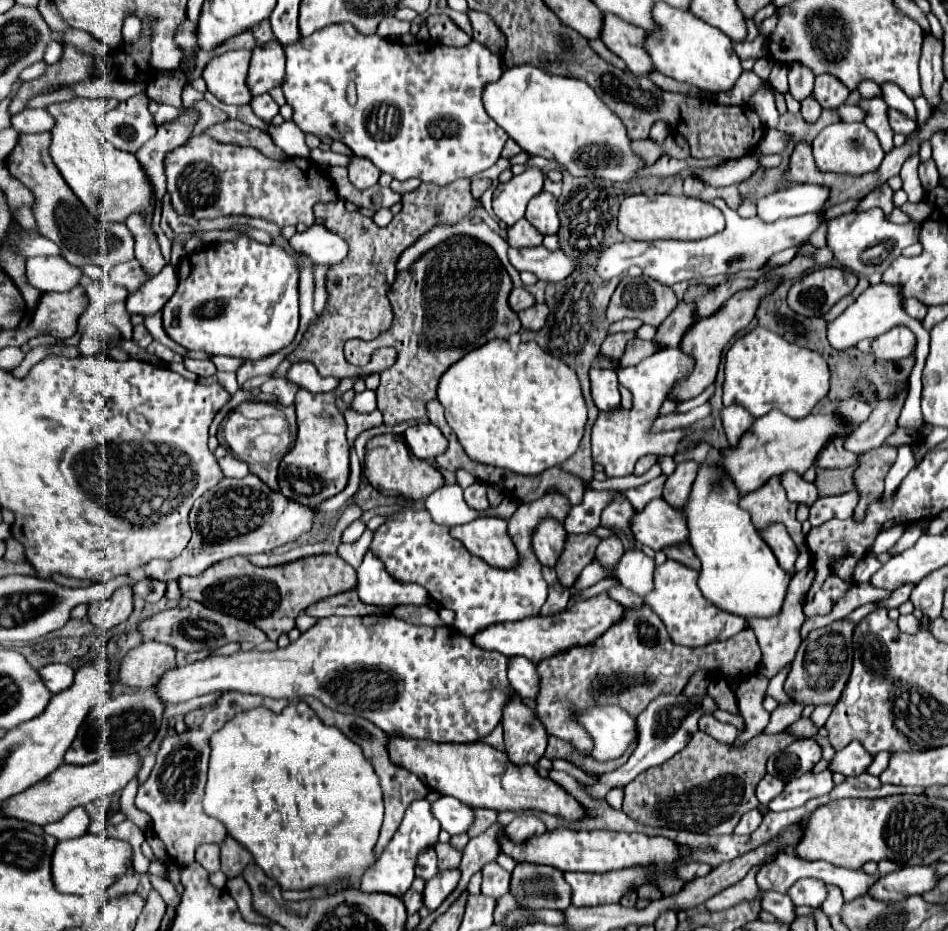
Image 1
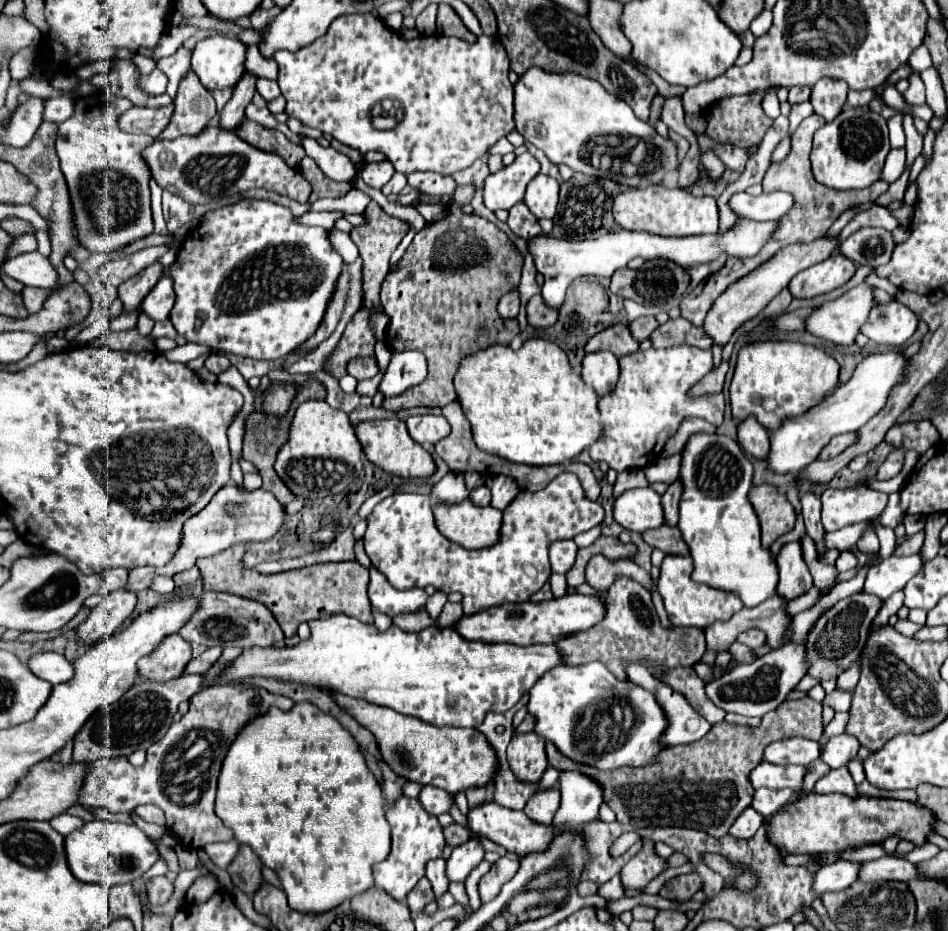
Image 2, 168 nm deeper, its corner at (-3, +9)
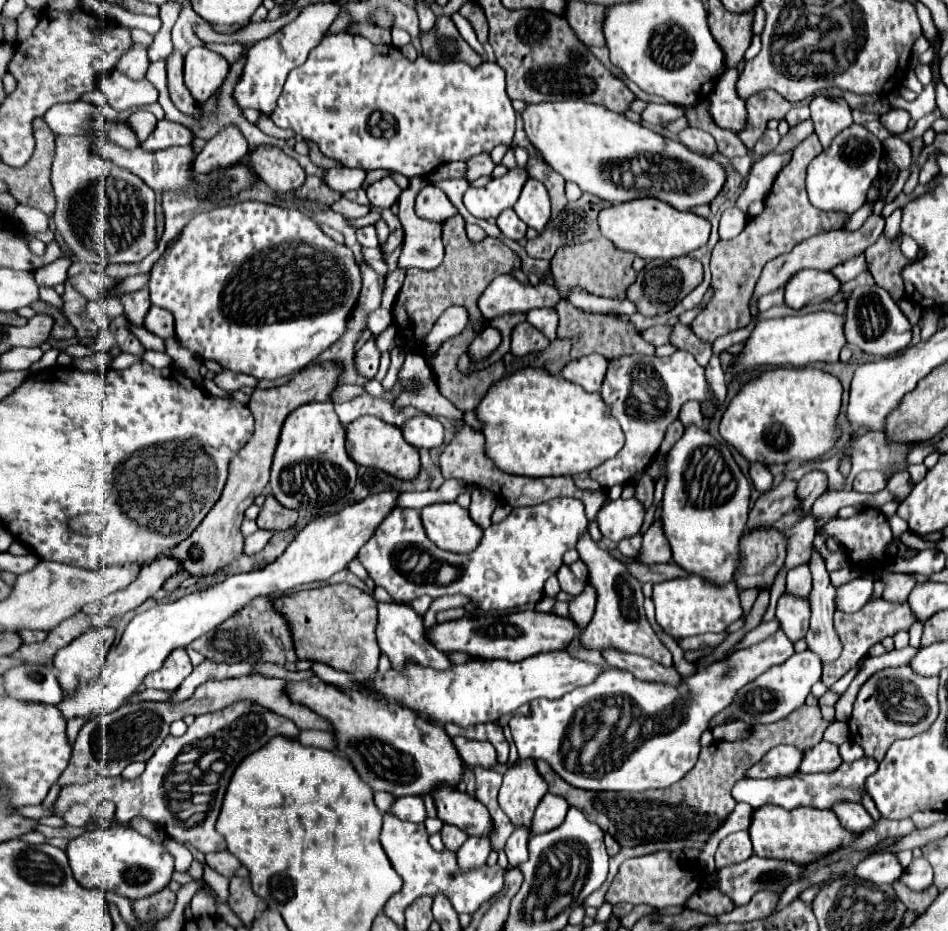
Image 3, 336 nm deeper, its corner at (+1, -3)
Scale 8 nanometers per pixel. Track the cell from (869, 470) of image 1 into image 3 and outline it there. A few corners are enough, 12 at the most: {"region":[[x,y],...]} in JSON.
{"region":[[907,470],[895,472],[887,490],[901,502],[913,488]]}

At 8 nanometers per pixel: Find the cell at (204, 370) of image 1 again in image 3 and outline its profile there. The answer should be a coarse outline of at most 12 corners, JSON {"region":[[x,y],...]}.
{"region":[[221,372],[213,382],[223,390],[257,386],[253,376]]}

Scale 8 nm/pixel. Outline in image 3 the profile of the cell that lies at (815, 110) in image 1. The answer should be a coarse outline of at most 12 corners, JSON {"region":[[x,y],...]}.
{"region":[[815,134],[793,150],[759,216],[711,256],[707,342],[751,322],[763,266],[849,220],[805,192]]}

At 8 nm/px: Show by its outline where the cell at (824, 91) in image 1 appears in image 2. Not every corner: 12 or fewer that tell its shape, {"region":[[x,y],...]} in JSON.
{"region":[[821,78],[811,92],[815,114],[835,120],[847,100],[843,80]]}

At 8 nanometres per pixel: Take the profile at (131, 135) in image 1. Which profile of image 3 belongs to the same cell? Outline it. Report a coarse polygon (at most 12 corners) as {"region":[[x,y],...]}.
{"region":[[163,118],[139,146],[143,150],[193,142],[189,128]]}

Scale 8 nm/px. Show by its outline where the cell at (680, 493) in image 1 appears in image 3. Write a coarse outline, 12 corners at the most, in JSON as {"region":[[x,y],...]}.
{"region":[[661,520],[643,534],[639,560],[661,564],[671,560],[671,548]]}

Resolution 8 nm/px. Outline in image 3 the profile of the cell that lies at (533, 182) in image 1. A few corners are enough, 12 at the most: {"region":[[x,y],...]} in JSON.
{"region":[[515,148],[517,166],[463,202],[475,218],[497,218],[515,206],[529,180],[527,150]]}

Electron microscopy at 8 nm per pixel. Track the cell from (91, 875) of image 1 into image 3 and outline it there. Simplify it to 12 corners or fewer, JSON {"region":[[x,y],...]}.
{"region":[[133,828],[69,840],[83,888],[131,900],[169,884],[171,854]]}

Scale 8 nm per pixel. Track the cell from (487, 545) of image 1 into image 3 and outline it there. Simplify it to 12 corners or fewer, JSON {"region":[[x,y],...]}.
{"region":[[457,502],[425,506],[435,546],[473,552],[483,538]]}

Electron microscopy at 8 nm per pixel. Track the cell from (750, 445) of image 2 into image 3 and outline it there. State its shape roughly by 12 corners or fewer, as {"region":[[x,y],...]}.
{"region":[[751,462],[749,476],[759,492],[767,492],[773,474],[765,464]]}

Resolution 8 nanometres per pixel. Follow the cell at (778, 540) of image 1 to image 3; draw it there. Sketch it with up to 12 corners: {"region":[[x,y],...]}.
{"region":[[783,592],[777,602],[781,630],[791,642],[807,632],[809,600]]}

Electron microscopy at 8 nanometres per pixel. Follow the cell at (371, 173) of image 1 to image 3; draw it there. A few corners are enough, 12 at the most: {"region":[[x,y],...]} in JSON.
{"region":[[391,178],[367,188],[371,206],[391,208],[401,188]]}

